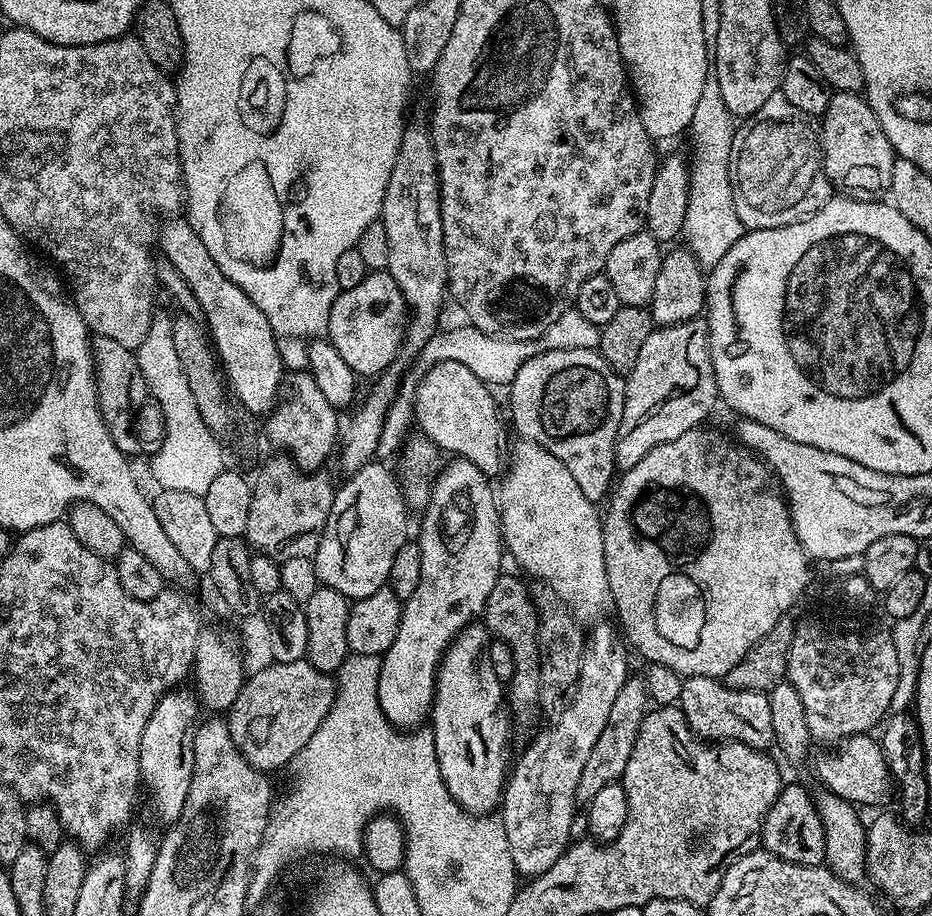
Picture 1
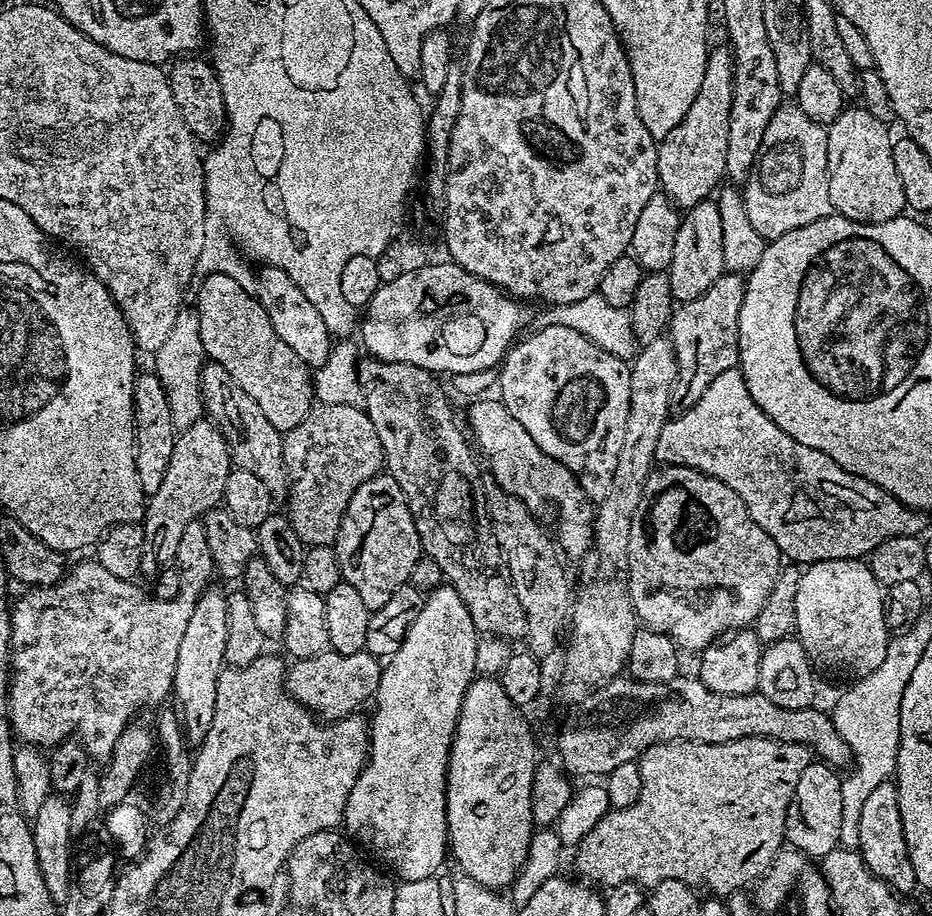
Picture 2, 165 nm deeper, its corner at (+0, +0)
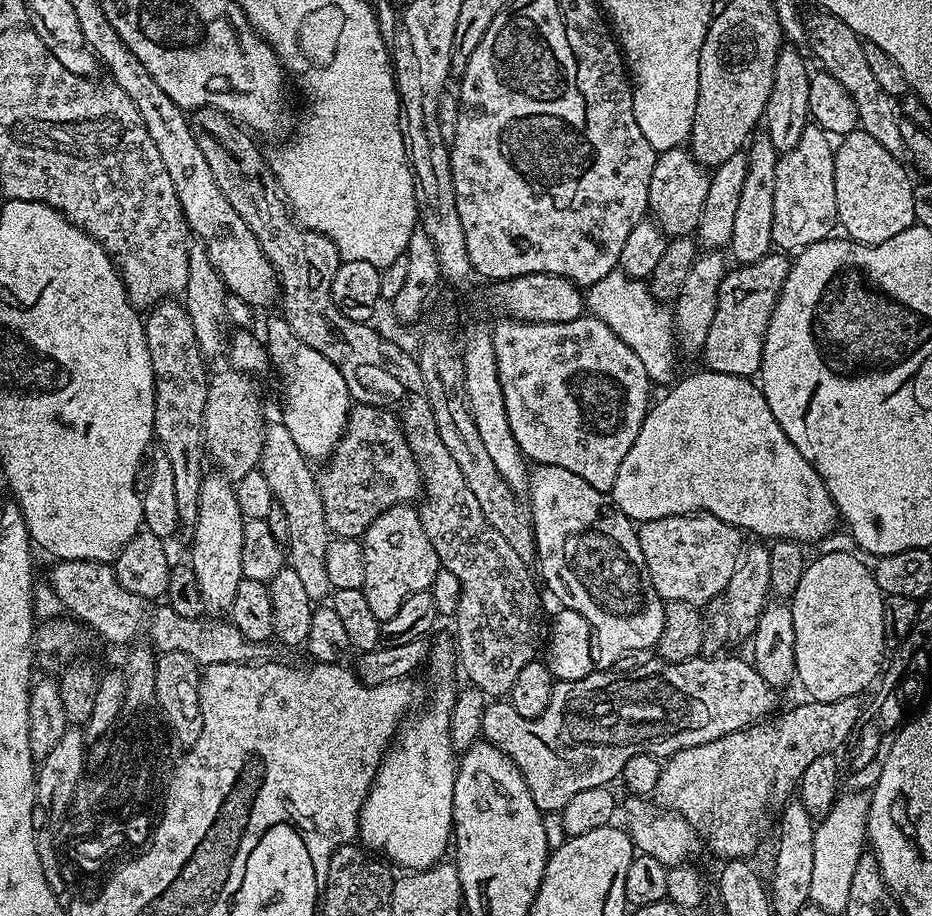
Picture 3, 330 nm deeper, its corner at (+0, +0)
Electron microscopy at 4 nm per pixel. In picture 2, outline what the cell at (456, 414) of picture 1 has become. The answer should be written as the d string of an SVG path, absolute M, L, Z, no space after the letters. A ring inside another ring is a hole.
M476 398L472 405L468 408L468 428L472 431L471 439L476 439L475 447L480 447L479 455L488 459L488 468L491 479L502 490L506 490L510 494L514 494L522 502L526 502L526 506L537 514L543 513L544 507L549 504L556 511L556 532L555 539L558 541L558 548L565 557L577 556L583 557L588 549L592 547L592 522L594 519L593 501L587 499L582 490L580 483L574 478L574 474L570 474L570 470L566 470L566 466L562 466L562 462L558 462L554 458L550 458L540 449L538 442L534 442L534 438L530 438L530 434L526 434L526 429L522 427L522 422L518 422L518 418L514 418L514 414L510 414L510 410L506 410L506 406L499 399L480 400L484 398Z

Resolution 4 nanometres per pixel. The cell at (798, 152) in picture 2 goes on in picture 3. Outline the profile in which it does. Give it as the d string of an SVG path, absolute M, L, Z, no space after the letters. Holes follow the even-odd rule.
M809 122L792 147L779 153L774 170L772 242L777 249L799 250L816 240L825 239L833 227L837 227L836 199L834 198L834 151L833 141L827 132Z

